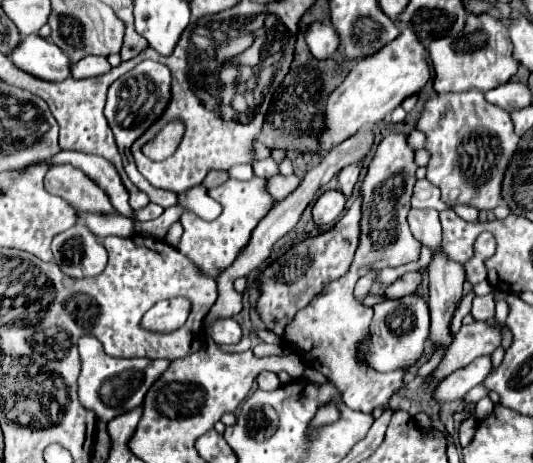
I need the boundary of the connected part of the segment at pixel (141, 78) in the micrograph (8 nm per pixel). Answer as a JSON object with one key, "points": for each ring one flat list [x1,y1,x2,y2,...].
{"points":[[143,60,141,64,137,64,131,72,123,74,121,78,117,78,107,92,107,104,105,104,105,118,109,122,109,128,115,132,115,140,117,140,117,148,123,156,123,168,129,176,129,180,143,190,151,202,163,206,163,208,171,208,177,204,177,194,175,192,165,192,165,190,155,190,151,184,147,184,147,180,137,172,133,156,129,152,131,144,149,128,149,124,153,124,153,120,165,110,167,102,169,102,169,86,171,86,171,72,165,64,161,62,153,62,153,60]]}

